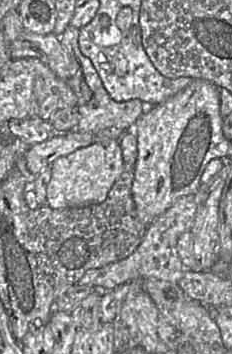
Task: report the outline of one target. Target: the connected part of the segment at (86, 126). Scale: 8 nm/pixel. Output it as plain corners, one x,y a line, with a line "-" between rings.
68,26
59,36
61,44
70,54
77,69
76,73
68,80
79,96
76,107
78,108
80,119
75,129
82,132
97,132
110,127
116,127
123,130
131,129
145,112
147,104
139,99
131,99
122,102
113,100
104,88
90,59
81,53
78,45
78,37
79,30
71,26

